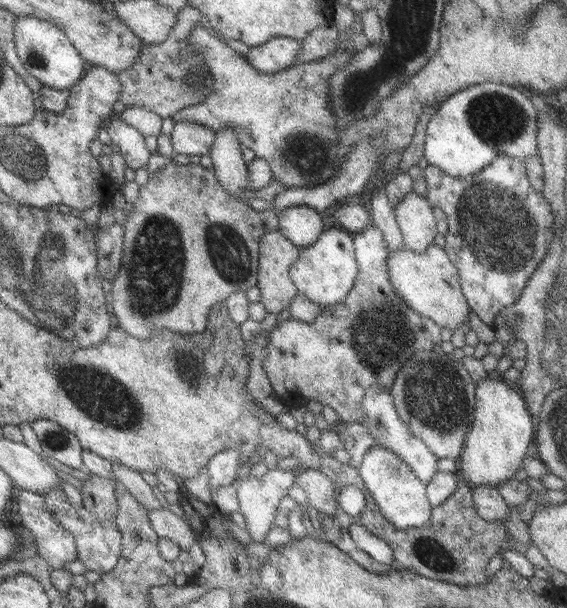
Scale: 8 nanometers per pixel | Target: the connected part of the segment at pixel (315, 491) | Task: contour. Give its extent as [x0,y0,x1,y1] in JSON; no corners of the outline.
[295,469,338,519]

